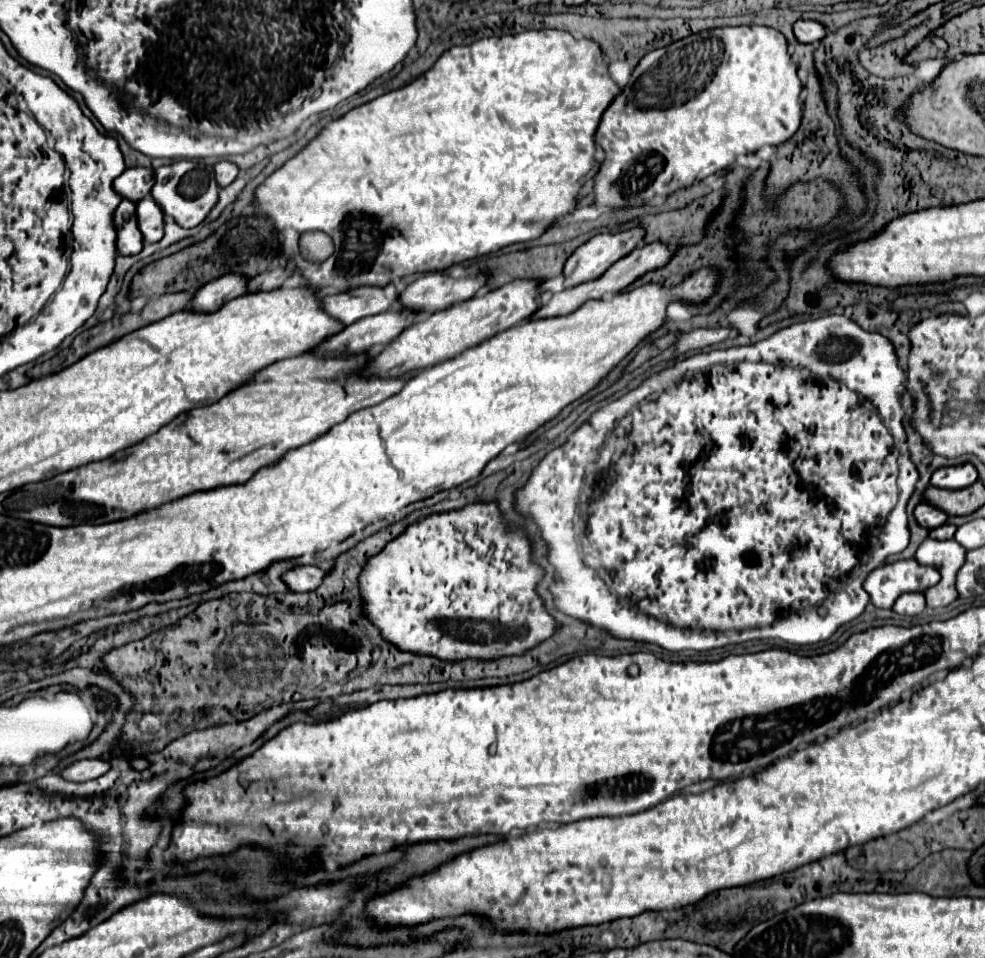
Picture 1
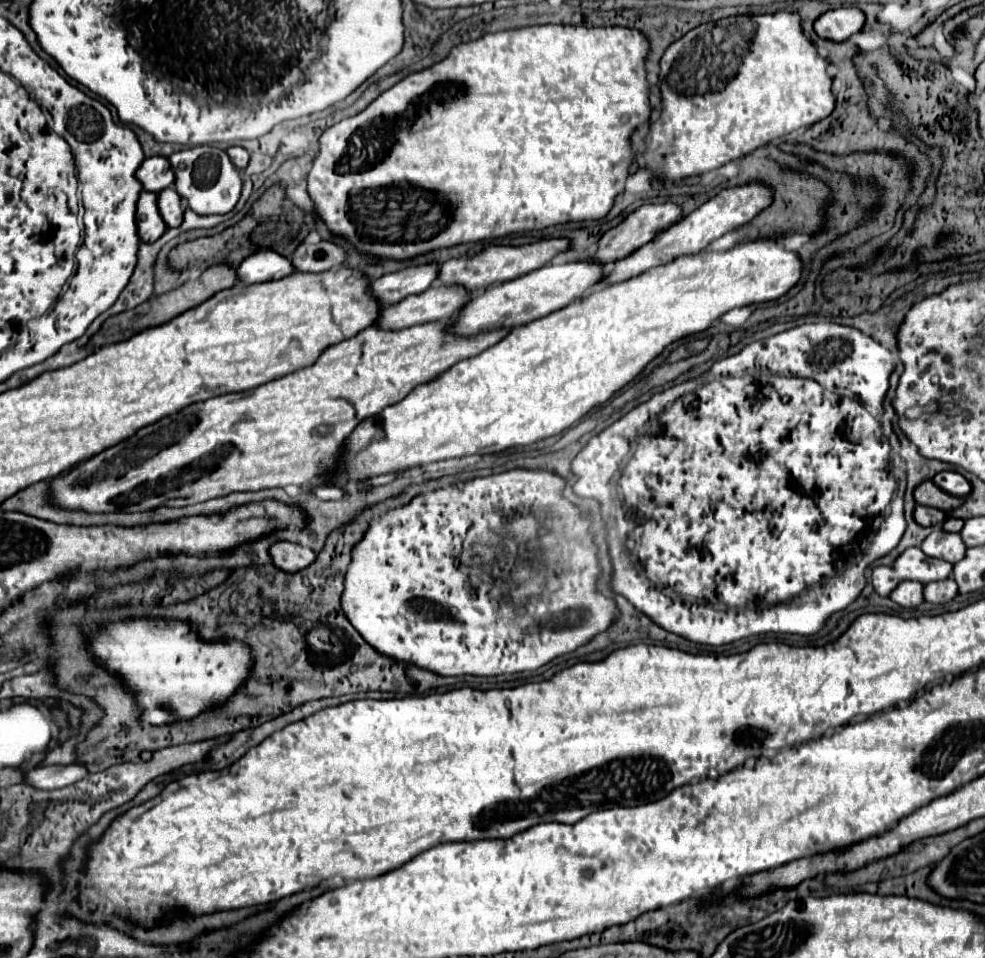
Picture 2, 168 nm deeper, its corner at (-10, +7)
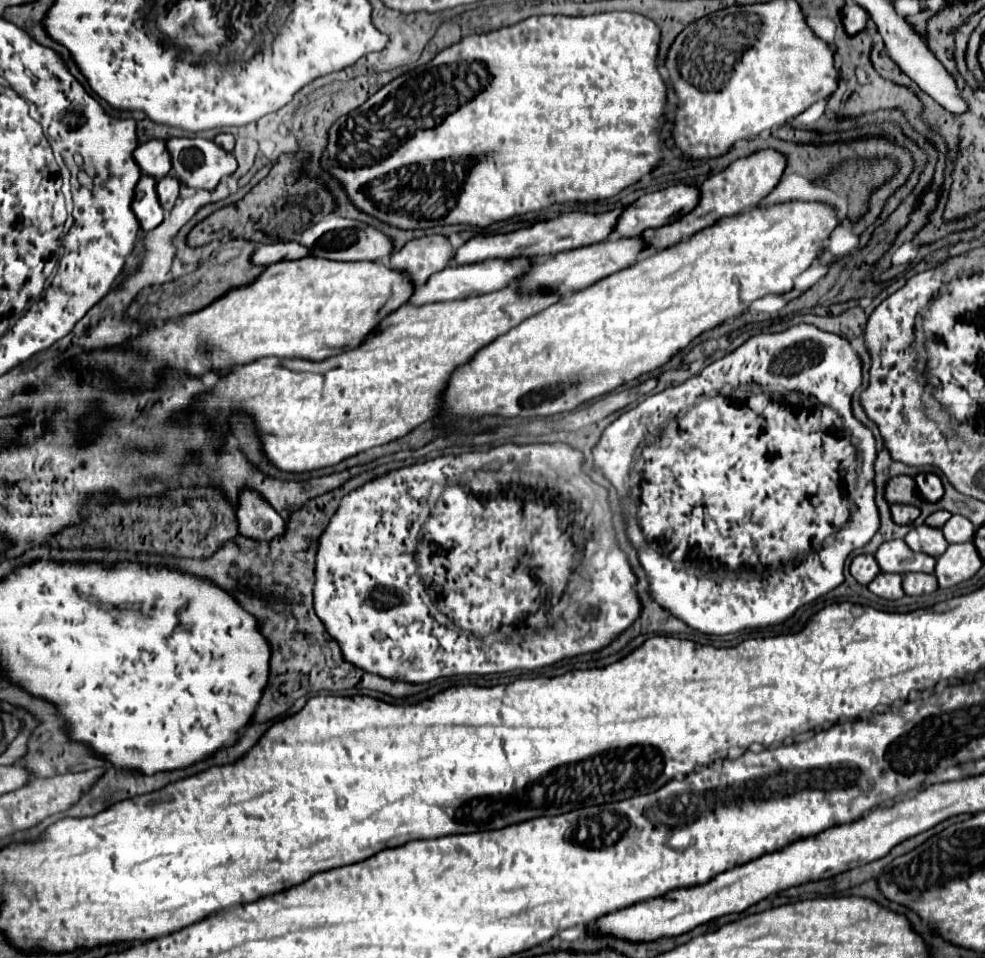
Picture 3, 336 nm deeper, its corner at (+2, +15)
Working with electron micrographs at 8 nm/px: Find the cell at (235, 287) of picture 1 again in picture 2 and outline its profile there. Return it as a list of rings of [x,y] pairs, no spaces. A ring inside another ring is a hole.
[[[271,251],[253,253],[253,257],[247,257],[237,267],[237,279],[239,283],[245,283],[245,285],[281,279],[289,273],[293,273],[293,265],[289,263],[289,259]]]

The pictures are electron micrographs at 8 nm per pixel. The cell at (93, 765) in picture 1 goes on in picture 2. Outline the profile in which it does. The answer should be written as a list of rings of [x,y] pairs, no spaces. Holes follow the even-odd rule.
[[[79,763],[71,765],[49,765],[49,767],[37,767],[27,773],[27,783],[39,789],[61,789],[67,785],[73,785],[89,775],[89,769],[85,769]]]

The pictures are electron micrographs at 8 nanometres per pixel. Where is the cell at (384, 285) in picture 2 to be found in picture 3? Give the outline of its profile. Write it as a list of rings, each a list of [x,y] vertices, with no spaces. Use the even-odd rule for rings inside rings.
[[[427,235],[409,241],[401,251],[397,251],[389,265],[391,269],[407,271],[413,277],[415,285],[425,285],[425,281],[445,269],[453,259],[453,247],[443,235]]]

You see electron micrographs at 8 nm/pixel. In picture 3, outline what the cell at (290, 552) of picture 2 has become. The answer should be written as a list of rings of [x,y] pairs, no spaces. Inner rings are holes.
[[[241,489],[237,519],[239,533],[257,541],[271,541],[285,531],[283,517],[253,489]]]

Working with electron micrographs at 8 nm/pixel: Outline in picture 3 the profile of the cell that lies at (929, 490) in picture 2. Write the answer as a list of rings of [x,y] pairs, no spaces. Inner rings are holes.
[[[899,475],[893,477],[887,485],[885,485],[885,499],[889,505],[893,503],[907,503],[907,505],[921,505],[921,497],[917,495],[915,489],[915,481],[909,475]]]

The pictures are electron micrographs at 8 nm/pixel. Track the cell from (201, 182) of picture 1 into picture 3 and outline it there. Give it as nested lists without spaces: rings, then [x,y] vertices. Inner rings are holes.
[[[177,137],[177,139],[169,139],[167,141],[167,149],[171,153],[171,175],[175,175],[183,185],[187,187],[195,187],[195,189],[215,189],[217,183],[231,175],[237,169],[237,161],[233,157],[233,153],[221,149],[215,141],[209,139],[201,139],[201,137]]]

